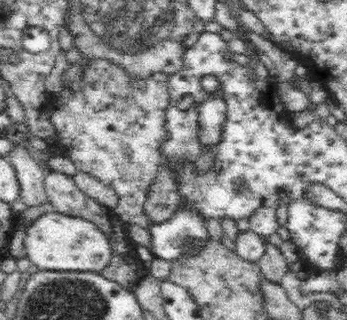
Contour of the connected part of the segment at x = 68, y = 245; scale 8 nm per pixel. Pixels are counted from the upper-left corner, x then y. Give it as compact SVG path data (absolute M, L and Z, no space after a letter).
M56 212L35 218L25 228L23 252L39 271L59 273L100 272L110 264L112 258L109 239L93 222Z

